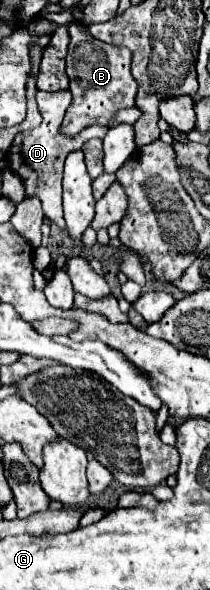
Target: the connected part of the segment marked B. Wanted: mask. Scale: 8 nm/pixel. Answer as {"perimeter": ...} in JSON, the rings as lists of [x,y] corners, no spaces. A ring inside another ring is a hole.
{"perimeter":[[[73,22],[69,26],[69,50],[67,50],[67,76],[73,102],[67,108],[63,130],[65,134],[77,134],[77,130],[91,124],[107,124],[121,108],[131,108],[137,94],[137,82],[131,76],[131,52],[121,46],[105,44],[97,38],[89,38],[85,28]]]}

